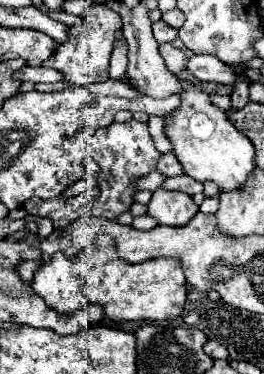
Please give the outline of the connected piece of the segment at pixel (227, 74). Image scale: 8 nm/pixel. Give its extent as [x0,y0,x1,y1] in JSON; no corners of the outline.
[187,54,239,86]

